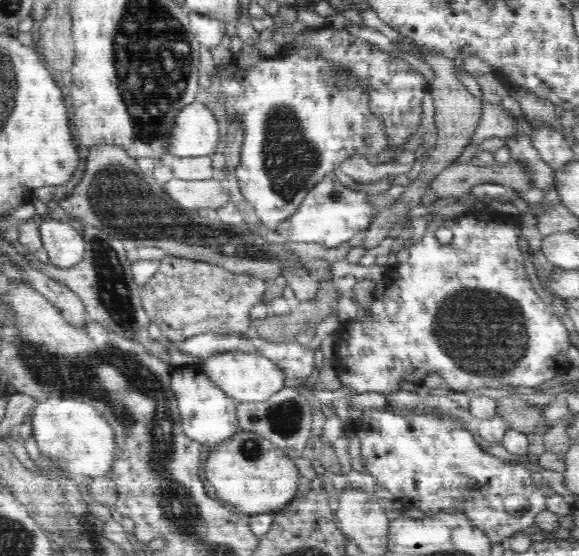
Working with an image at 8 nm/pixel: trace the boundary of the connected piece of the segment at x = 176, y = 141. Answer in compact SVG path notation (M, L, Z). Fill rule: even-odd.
M199 90L195 101L177 114L167 155L196 157L215 154L220 139L219 123L207 103L205 91Z

